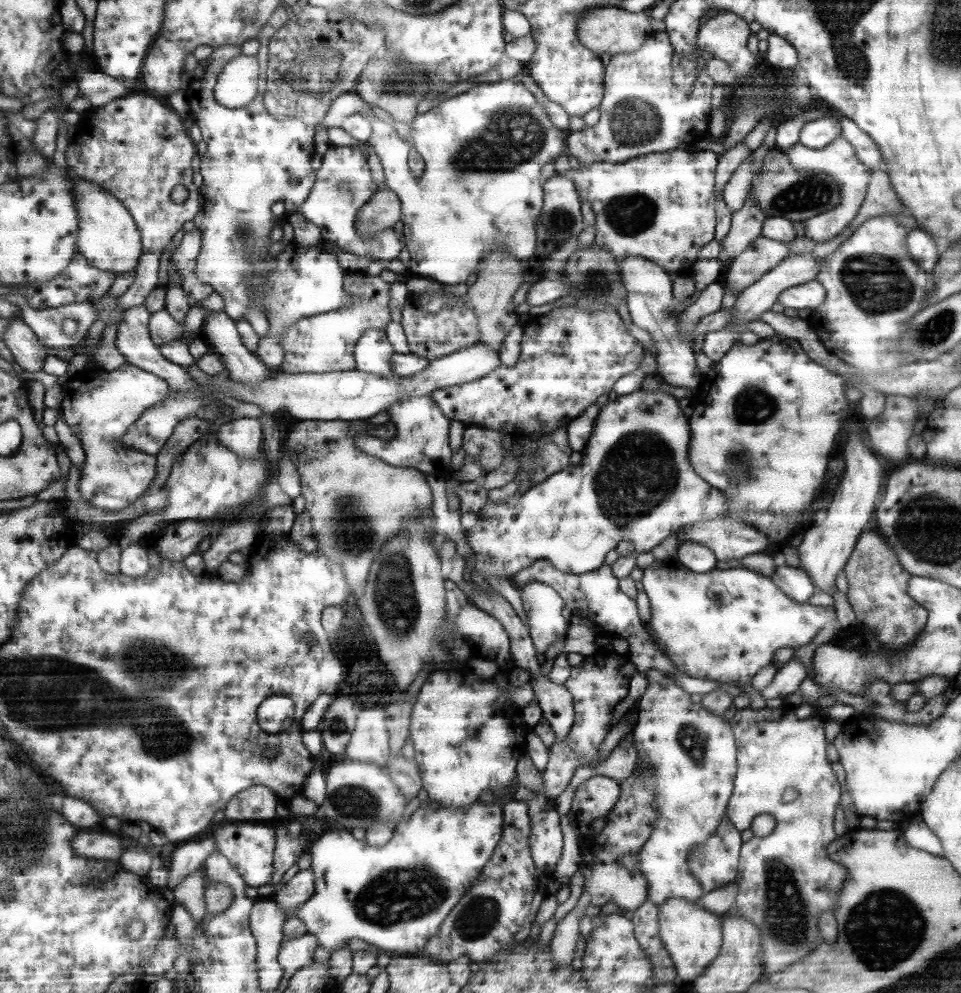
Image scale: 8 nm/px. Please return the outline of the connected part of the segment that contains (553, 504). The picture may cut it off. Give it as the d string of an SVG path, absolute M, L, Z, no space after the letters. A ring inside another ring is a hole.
M641 388L633 393L620 395L614 401L610 400L595 418L595 423L586 443L584 450L581 452L581 463L577 465L570 464L566 468L560 469L558 472L551 474L541 483L530 487L528 491L521 491L520 494L512 494L506 502L498 504L498 502L488 501L485 506L476 512L476 526L472 530L465 532L466 540L472 550L472 558L474 560L474 572L480 575L492 575L500 578L511 578L513 575L526 573L532 567L532 564L538 560L548 560L556 570L571 574L584 574L598 570L605 565L605 557L612 549L616 549L619 543L626 540L634 543L637 553L650 552L654 546L664 541L668 536L678 534L683 528L690 527L692 524L699 523L702 520L714 520L716 518L726 518L732 516L731 500L729 500L725 492L715 489L708 484L691 467L689 461L690 448L690 426L688 426L688 418L682 414L676 397L662 391L651 391Z

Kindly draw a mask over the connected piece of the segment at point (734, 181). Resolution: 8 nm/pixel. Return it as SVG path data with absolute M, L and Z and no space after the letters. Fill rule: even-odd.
M750 154L748 160L744 160L740 167L736 168L724 187L722 200L727 201L728 206L734 211L742 208L751 190L751 182L755 176L755 165L752 162L754 155Z

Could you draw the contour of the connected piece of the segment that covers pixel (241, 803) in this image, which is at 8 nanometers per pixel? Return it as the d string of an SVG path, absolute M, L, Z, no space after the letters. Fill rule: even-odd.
M266 785L248 787L239 792L223 809L226 819L235 821L273 821L283 813L283 806Z

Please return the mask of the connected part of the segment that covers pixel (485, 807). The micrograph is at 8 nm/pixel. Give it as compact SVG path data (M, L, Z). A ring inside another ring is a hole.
M476 801L470 806L464 807L462 810L452 807L444 807L428 812L428 810L415 810L408 821L399 821L395 824L395 829L392 838L382 846L370 846L364 840L357 840L352 835L351 831L332 830L320 831L320 835L310 845L309 853L311 854L312 863L311 869L315 874L315 893L304 902L304 904L295 908L295 916L305 922L307 932L316 936L319 946L327 948L330 952L338 951L342 947L349 944L351 938L360 938L372 946L376 946L379 950L388 952L408 952L408 954L416 954L422 952L422 948L426 947L428 941L439 933L444 919L450 914L451 910L463 899L463 896L478 882L483 868L487 866L486 862L490 862L490 856L494 856L496 847L499 846L500 840L503 839L503 824L504 824L504 804L499 803L483 803Z

